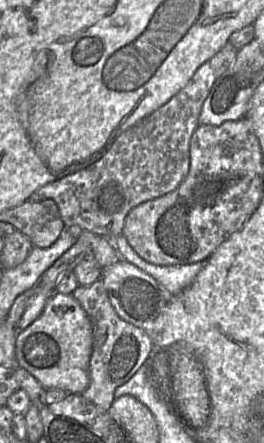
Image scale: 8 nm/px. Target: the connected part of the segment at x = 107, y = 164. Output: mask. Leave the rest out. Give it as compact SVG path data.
M227 42L196 70L176 95L122 132L101 157L40 187L28 200L52 199L66 227L78 226L108 239L121 235L125 219L134 207L174 191L186 178L190 167L190 139L199 126L203 103L213 84L235 60L237 52Z

